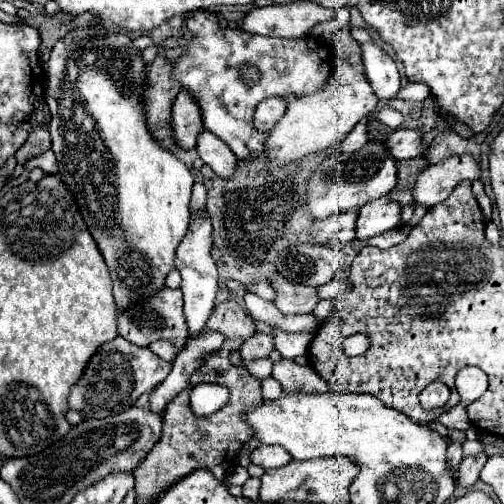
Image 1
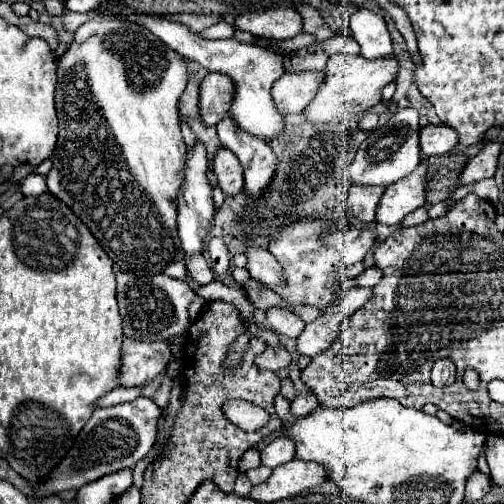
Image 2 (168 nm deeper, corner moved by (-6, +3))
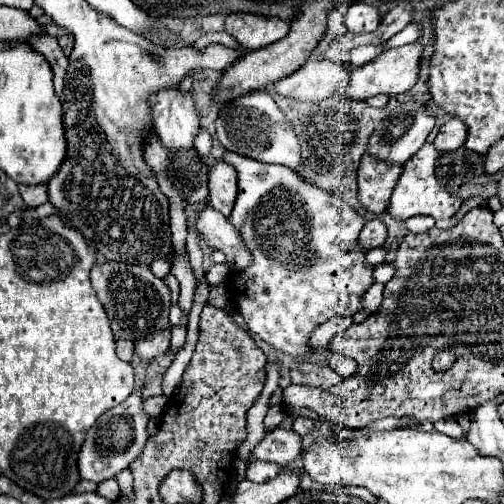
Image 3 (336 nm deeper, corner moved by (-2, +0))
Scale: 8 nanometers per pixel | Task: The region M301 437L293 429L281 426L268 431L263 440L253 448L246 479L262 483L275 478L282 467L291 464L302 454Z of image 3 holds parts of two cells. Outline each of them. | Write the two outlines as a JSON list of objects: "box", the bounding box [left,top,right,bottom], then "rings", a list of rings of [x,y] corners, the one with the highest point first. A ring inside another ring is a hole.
[{"box":[252,426,302,467],"rings":[[[279,426],[268,431],[263,440],[253,448],[252,459],[276,462],[279,466],[285,467],[302,454],[301,437],[293,429]]]},{"box":[246,459,282,482],"rings":[[[251,459],[246,472],[246,479],[251,482],[267,482],[267,480],[275,478],[280,471],[282,471],[282,466],[279,466],[276,462]]]}]

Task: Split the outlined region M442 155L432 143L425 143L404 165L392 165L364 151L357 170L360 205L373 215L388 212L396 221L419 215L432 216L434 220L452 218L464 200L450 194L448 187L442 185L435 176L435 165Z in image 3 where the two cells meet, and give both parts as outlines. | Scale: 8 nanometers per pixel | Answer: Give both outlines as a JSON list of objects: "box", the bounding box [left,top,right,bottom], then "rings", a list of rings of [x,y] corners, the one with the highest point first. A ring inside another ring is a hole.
[{"box":[386,143,464,221],"rings":[[[425,143],[410,160],[404,162],[404,171],[396,183],[386,212],[396,221],[404,221],[413,216],[432,216],[434,220],[452,218],[461,208],[464,200],[449,193],[435,176],[435,165],[443,154],[432,143]]]},{"box":[357,151,404,215],"rings":[[[368,151],[361,155],[357,170],[358,197],[360,205],[373,215],[382,214],[388,209],[392,196],[404,165],[392,165],[377,160]]]}]

